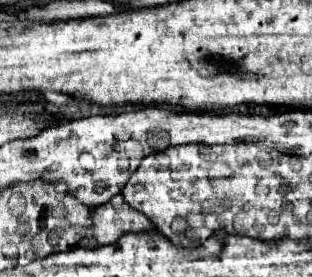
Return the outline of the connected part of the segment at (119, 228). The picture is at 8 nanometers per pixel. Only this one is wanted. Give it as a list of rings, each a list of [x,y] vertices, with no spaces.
[[[118,193],[108,203],[92,209],[92,225],[84,239],[74,247],[102,247],[112,245],[126,233],[154,233],[152,221],[140,211],[132,209]]]

